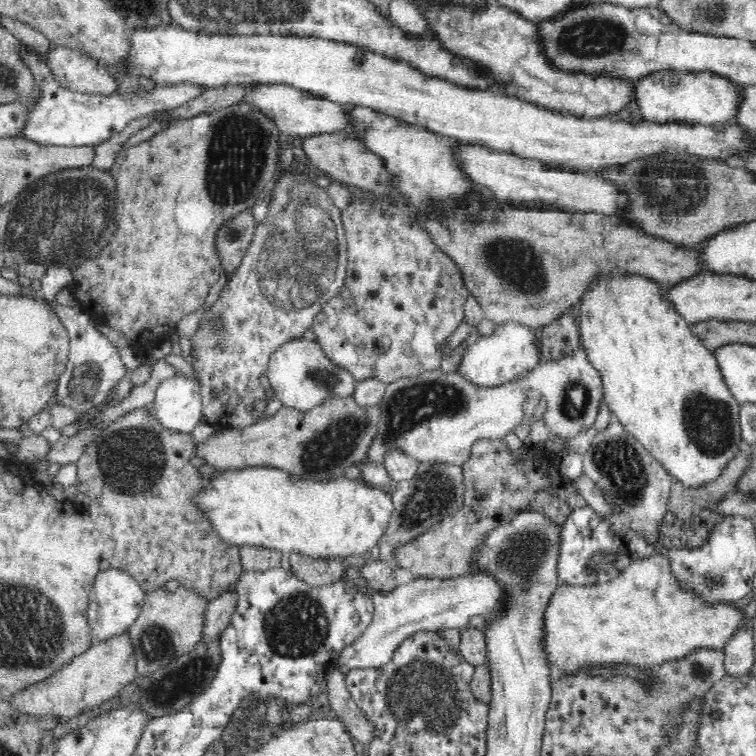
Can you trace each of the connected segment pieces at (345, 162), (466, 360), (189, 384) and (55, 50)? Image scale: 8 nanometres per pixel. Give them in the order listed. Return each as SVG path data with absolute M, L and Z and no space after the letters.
M342 129L332 132L324 131L302 137L302 150L308 156L309 162L321 172L326 172L332 180L339 181L350 188L357 187L378 196L384 197L384 194L387 196L389 172L383 166L383 160L372 154L354 136L350 136L348 131L342 131Z
M516 321L498 323L490 336L478 336L478 340L469 346L458 371L472 383L491 387L518 379L531 371L541 361L542 348L540 331Z
M174 376L156 388L152 414L171 431L189 434L202 418L201 386L192 378Z
M52 45L47 62L54 79L68 89L99 95L118 91L118 81L108 68L82 52Z

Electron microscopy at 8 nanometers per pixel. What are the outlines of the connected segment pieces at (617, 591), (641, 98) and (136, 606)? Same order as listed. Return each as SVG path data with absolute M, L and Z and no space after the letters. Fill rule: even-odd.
M660 547L656 554L648 555L644 558L630 560L628 566L608 579L600 580L596 584L586 585L566 585L561 583L554 592L554 596L550 598L550 604L546 606L546 653L548 653L548 659L553 674L557 674L560 670L566 669L566 671L573 671L574 669L586 668L590 665L597 665L598 663L632 663L632 665L638 666L638 668L656 668L664 662L678 660L692 654L696 650L702 648L709 648L710 650L723 650L724 646L728 644L728 640L738 634L738 632L748 631L750 626L746 626L746 610L744 608L738 608L734 601L704 601L704 597L688 587L687 589L680 588L680 579L678 575L672 571L672 561L668 557L670 549Z
M656 71L652 74L637 78L633 82L633 101L638 104L640 114L648 121L657 121L658 124L678 122L688 125L700 124L702 126L718 126L724 121L730 121L739 103L741 86L727 78L710 72L682 72L682 71Z
M111 566L106 570L99 570L91 586L88 606L88 625L94 633L95 641L128 631L138 616L146 593L137 578L118 567Z

